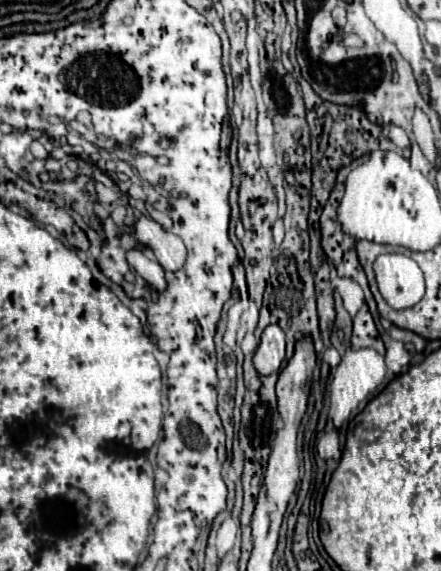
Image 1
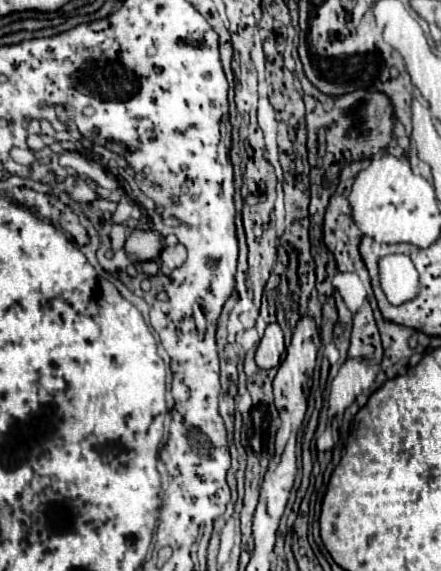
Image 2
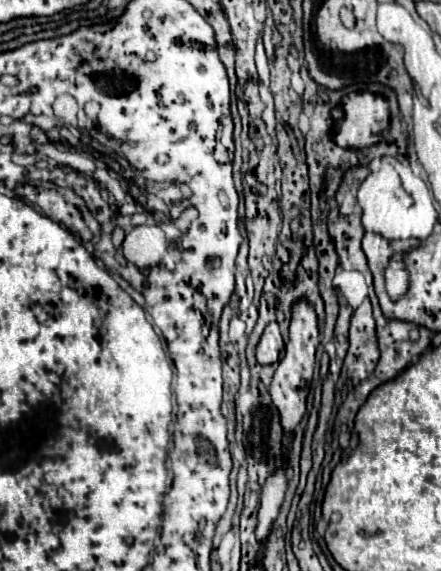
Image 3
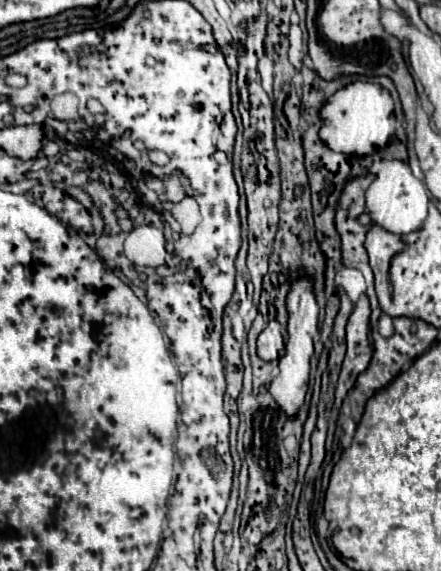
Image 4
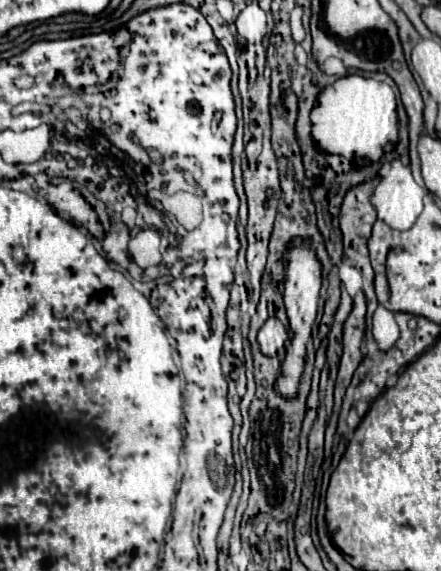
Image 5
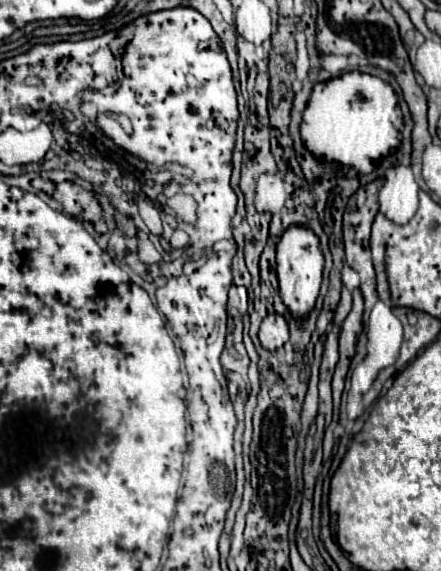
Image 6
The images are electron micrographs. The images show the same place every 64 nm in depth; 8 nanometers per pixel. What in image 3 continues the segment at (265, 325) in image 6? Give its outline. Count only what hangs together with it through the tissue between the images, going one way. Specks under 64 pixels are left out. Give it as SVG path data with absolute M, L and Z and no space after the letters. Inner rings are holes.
M276 322L268 324L260 342L258 342L258 348L256 348L256 358L260 364L276 364L280 360L280 354L284 350L284 340L282 340L282 334L280 334L280 328Z

